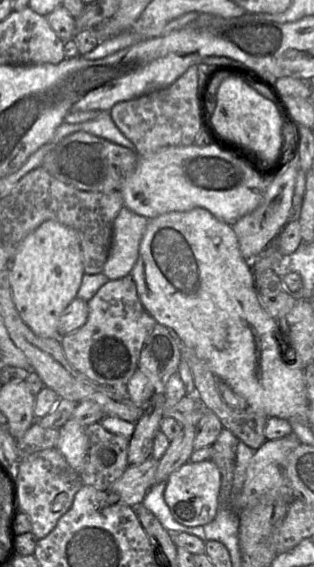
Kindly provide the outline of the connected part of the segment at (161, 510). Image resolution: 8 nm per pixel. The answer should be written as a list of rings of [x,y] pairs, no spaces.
[[[166,481],[154,484],[146,493],[143,505],[150,510],[169,532],[183,532],[194,535],[205,541],[204,526],[187,527],[178,523],[164,500]]]

